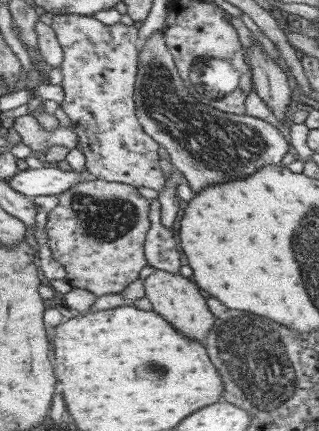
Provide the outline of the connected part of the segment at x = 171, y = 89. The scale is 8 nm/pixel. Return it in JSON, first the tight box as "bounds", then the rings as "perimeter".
{"bounds":[135,30,290,194],"perimeter":[[[155,30],[155,35],[149,41],[143,42],[139,62],[135,93],[139,120],[147,134],[153,136],[166,149],[173,167],[185,174],[188,185],[195,191],[195,194],[207,186],[247,179],[267,164],[279,165],[283,154],[287,154],[290,144],[285,142],[285,138],[277,132],[277,128],[271,126],[270,120],[264,121],[247,114],[236,115],[223,112],[202,99],[194,88],[188,87],[175,64],[174,53],[166,44],[164,30]]]}

